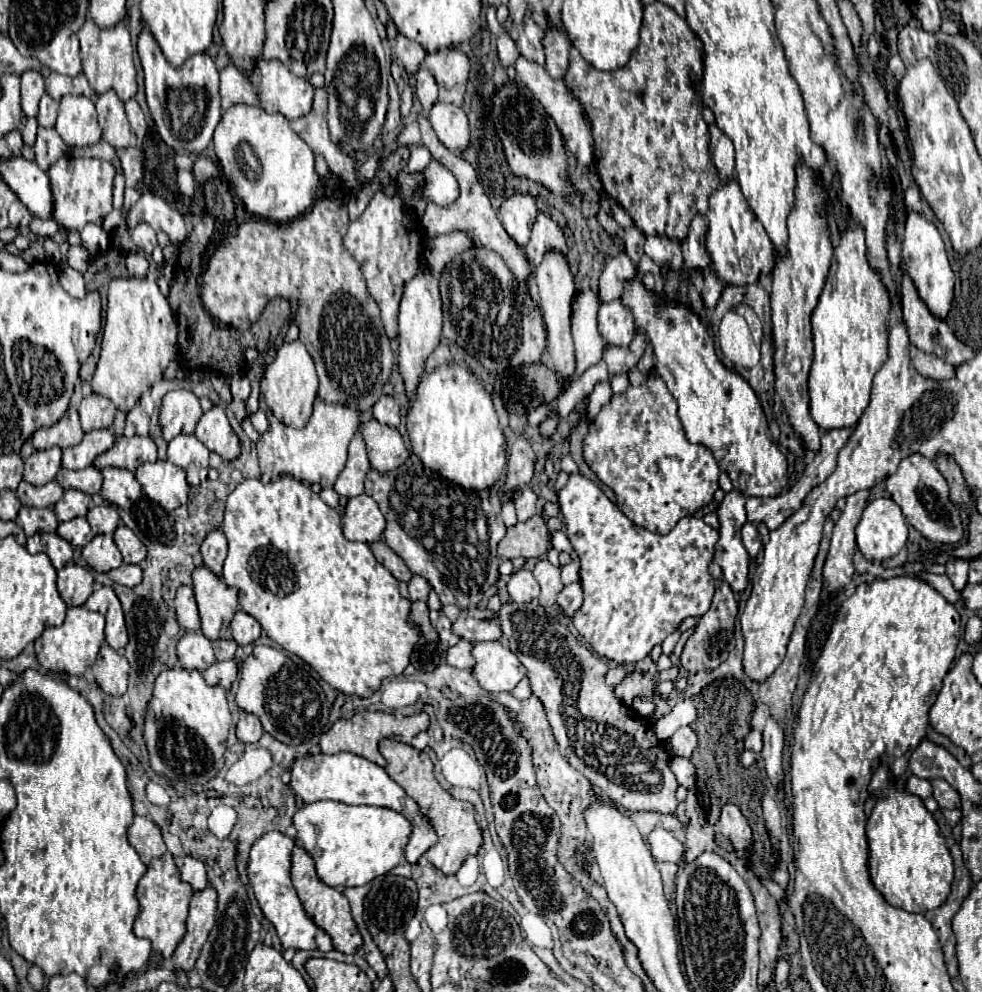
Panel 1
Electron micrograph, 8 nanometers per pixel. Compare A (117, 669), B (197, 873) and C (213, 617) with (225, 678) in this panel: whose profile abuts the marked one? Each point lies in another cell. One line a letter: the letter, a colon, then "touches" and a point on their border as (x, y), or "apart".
A: apart
B: apart
C: apart

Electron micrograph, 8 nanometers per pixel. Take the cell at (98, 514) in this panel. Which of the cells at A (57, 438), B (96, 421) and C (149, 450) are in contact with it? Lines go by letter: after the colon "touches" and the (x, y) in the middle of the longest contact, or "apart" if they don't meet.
A: apart
B: apart
C: apart

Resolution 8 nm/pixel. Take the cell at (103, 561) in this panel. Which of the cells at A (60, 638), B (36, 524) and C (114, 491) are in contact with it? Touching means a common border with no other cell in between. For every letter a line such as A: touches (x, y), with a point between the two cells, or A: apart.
A: apart
B: apart
C: apart

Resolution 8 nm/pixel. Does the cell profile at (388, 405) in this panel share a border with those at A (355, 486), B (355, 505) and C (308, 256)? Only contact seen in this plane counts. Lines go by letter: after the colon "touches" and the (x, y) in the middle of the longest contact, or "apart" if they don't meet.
A: apart
B: apart
C: touches (374, 404)

